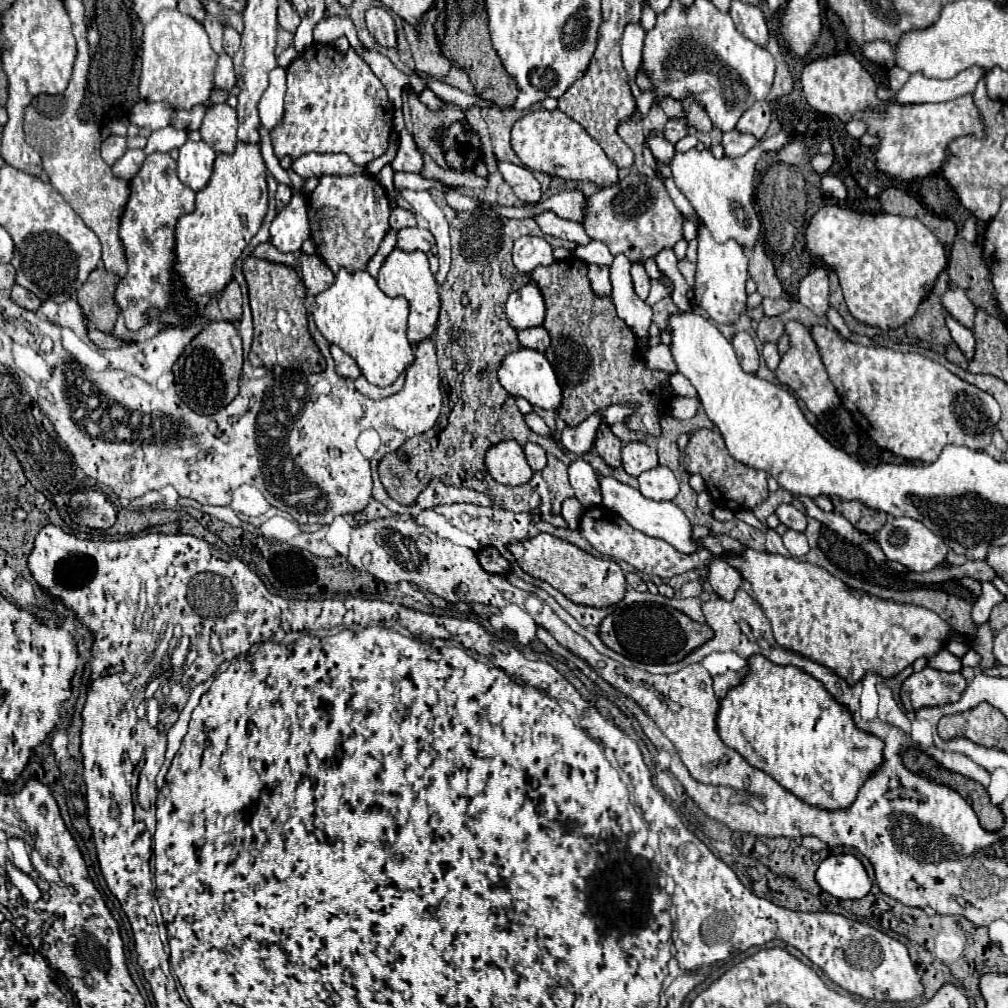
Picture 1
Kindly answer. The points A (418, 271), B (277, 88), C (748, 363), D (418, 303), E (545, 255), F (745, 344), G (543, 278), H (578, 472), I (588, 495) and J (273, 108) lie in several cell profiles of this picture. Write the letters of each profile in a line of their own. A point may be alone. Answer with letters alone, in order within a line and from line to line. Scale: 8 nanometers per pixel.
A D
B J
C F
E
G
H I

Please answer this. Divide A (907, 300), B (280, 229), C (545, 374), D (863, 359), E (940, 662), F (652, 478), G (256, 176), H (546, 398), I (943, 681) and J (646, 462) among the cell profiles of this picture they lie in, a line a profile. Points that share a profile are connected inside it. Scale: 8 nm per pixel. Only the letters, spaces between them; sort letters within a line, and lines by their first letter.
A
B
C H
D
E
F
G
I
J

